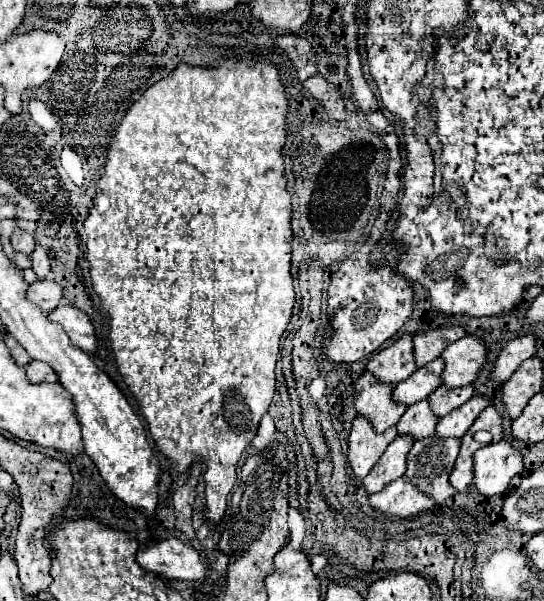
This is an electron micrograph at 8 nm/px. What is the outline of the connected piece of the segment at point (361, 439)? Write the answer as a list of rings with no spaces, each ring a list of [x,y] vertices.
[[[355,417],[351,425],[351,433],[347,439],[347,459],[351,463],[353,473],[363,479],[371,467],[379,461],[387,445],[397,437],[397,429],[391,427],[385,433],[375,433],[373,427],[369,427],[369,421]]]

